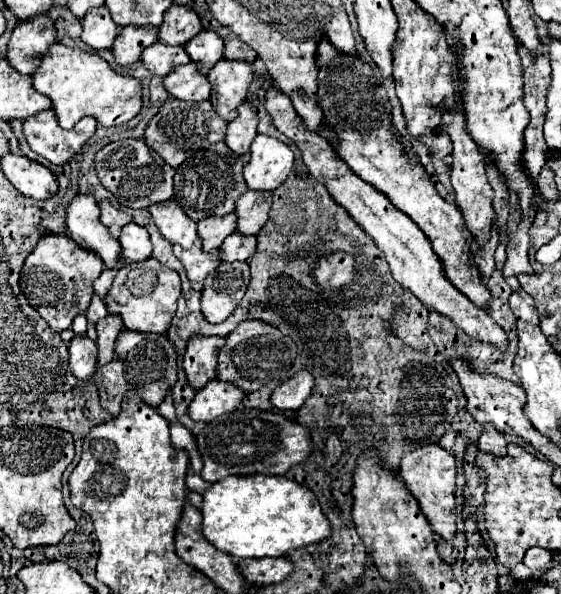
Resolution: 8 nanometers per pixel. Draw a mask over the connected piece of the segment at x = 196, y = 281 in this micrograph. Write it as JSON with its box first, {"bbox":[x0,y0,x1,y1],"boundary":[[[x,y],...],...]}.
{"bbox":[174,239,220,291],"boundary":[[[198,239],[190,249],[182,249],[182,247],[174,247],[174,255],[180,259],[180,263],[186,269],[190,287],[194,291],[202,291],[204,287],[204,279],[208,273],[212,273],[218,265],[220,265],[220,253],[218,251],[210,251],[204,253],[202,251],[202,241]]]}

